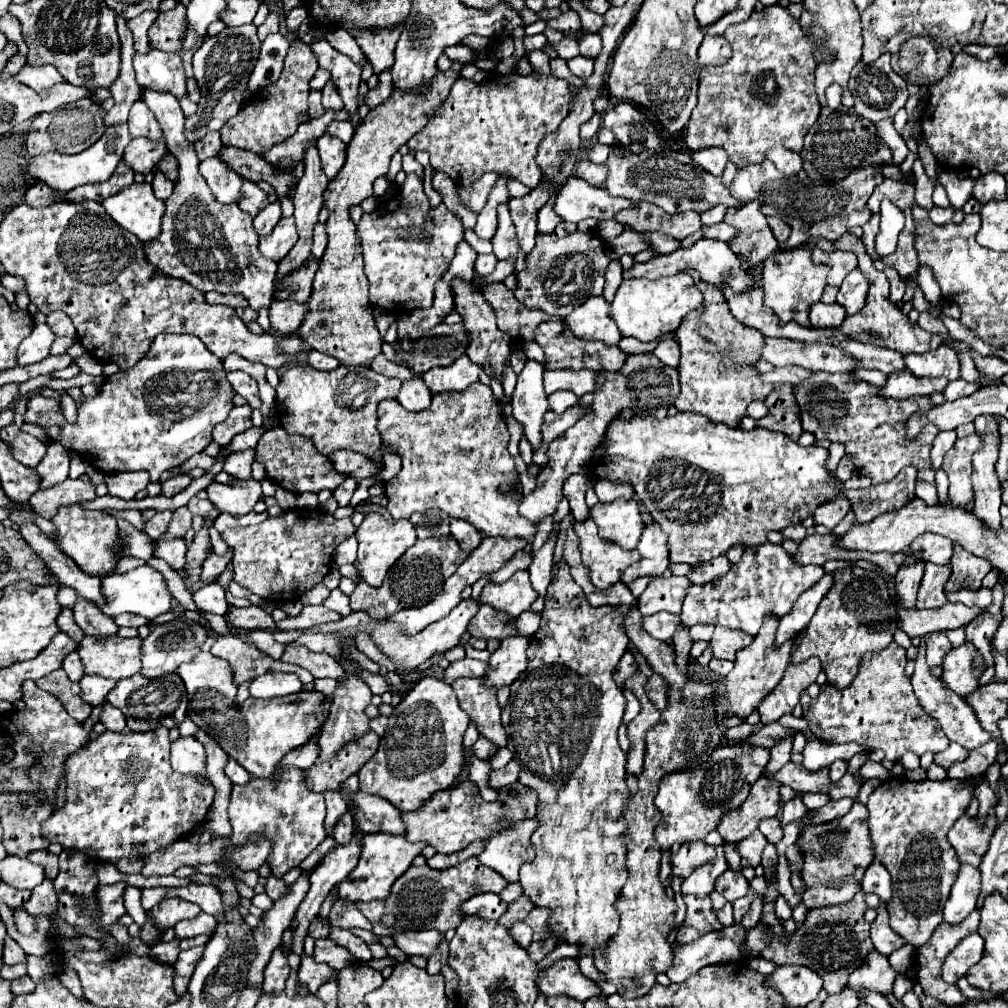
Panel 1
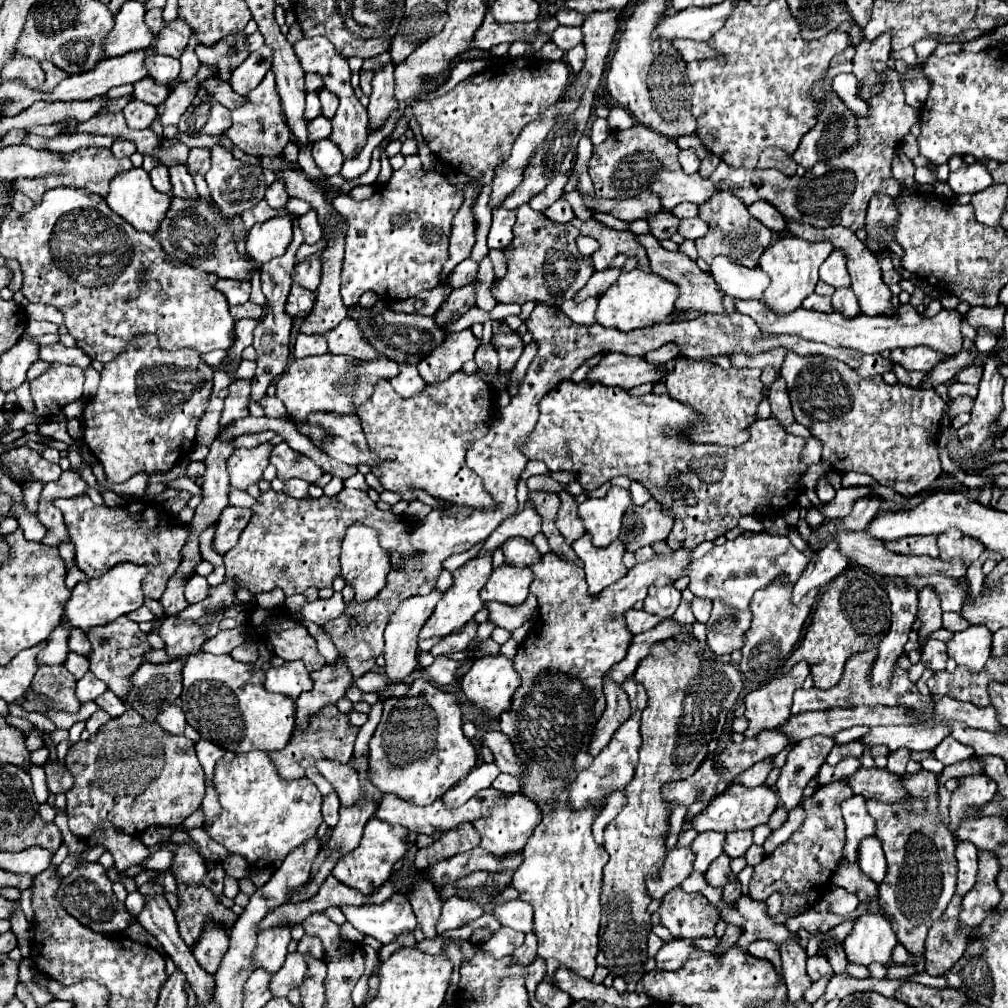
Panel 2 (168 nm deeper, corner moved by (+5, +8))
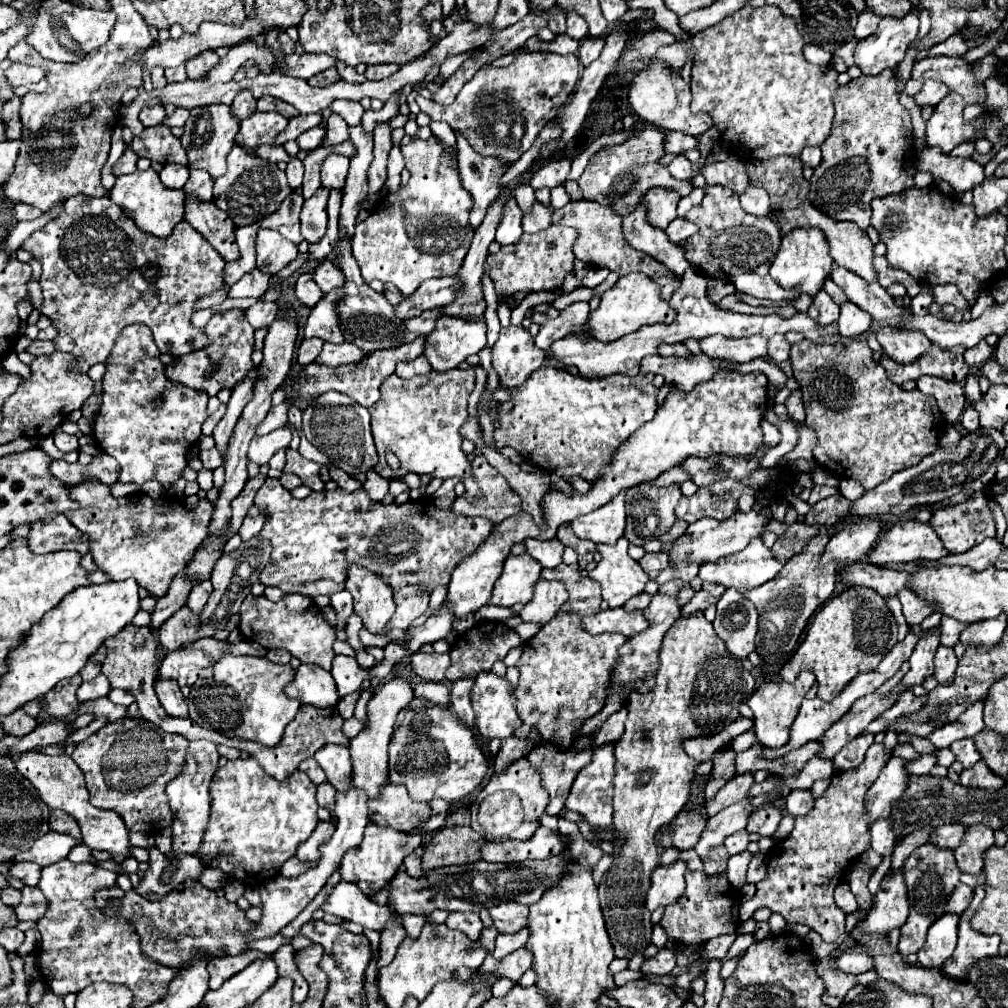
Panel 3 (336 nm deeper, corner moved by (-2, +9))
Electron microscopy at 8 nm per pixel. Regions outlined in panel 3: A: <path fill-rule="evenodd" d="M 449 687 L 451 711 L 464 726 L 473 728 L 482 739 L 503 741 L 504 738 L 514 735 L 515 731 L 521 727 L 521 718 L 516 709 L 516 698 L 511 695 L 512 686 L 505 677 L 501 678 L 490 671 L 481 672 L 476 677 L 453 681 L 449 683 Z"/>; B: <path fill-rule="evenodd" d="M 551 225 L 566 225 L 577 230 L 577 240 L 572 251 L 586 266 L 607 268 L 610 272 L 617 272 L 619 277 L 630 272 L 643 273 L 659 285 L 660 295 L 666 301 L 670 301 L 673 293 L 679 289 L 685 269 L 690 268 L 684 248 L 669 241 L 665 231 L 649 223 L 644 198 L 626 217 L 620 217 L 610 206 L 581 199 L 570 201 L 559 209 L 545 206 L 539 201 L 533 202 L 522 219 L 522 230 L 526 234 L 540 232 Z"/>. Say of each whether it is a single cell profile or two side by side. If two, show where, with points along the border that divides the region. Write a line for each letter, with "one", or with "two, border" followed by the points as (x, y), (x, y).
A: two, border (475, 677), (469, 696), (473, 712), (473, 727)
B: two, border (622, 217), (621, 230), (624, 240), (635, 249), (643, 251), (660, 261), (681, 279)

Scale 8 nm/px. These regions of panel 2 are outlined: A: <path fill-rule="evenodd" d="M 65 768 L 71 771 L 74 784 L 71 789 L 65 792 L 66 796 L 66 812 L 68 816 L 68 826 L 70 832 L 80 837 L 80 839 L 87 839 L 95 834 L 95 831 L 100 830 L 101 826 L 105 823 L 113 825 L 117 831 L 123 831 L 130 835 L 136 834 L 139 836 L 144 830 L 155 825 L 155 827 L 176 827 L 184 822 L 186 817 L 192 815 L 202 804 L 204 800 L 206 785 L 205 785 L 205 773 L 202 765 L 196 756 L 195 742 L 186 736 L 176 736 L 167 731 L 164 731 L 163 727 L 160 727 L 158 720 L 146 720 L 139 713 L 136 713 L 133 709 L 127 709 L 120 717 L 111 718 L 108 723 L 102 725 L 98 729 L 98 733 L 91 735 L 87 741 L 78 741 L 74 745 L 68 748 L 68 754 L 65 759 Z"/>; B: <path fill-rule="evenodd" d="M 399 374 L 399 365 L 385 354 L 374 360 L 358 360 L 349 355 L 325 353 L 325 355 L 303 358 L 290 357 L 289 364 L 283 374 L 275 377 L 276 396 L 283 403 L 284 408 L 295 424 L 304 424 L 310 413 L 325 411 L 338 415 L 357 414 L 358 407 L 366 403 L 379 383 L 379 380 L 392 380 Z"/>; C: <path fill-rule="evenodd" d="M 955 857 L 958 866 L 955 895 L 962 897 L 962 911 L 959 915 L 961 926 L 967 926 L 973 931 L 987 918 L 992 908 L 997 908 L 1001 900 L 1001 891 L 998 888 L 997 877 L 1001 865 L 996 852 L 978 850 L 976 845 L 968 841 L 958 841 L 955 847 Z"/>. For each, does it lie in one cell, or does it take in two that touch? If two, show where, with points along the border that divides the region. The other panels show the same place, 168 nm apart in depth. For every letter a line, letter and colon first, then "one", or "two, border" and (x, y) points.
A: one
B: one
C: two, border (978, 850), (976, 853), (978, 869), (975, 883), (963, 898)

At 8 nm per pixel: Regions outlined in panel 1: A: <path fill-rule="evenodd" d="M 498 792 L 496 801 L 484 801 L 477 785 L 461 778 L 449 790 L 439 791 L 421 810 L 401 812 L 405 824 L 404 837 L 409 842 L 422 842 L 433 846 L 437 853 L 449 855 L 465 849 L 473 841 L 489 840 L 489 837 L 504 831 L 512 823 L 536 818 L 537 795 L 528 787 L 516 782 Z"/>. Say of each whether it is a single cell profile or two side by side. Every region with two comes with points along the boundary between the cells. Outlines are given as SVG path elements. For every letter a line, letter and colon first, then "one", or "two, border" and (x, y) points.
A: one

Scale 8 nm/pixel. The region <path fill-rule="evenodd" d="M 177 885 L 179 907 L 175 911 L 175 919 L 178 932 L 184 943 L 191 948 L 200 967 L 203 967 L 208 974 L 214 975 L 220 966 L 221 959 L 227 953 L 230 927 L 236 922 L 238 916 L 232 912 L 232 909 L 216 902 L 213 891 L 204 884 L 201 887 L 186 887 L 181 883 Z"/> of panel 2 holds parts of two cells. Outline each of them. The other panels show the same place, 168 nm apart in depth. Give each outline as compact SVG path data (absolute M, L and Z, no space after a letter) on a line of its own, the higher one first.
M177 883L179 907L175 911L178 932L184 943L192 948L201 933L201 926L207 918L213 918L221 924L233 926L238 916L232 909L216 902L213 891L204 884L201 887L186 887Z
M207 918L201 926L198 940L192 945L192 954L208 974L214 975L229 948L231 928L213 918Z

